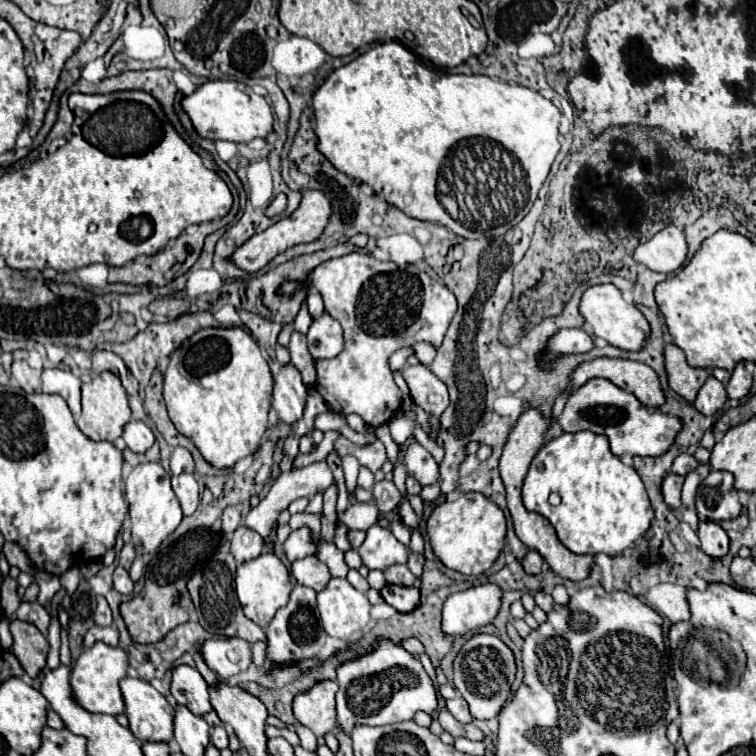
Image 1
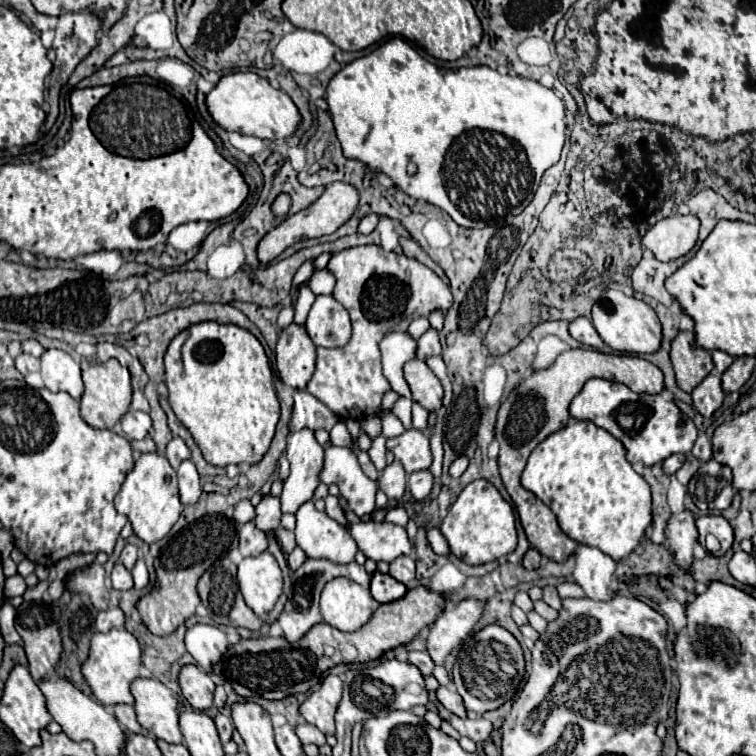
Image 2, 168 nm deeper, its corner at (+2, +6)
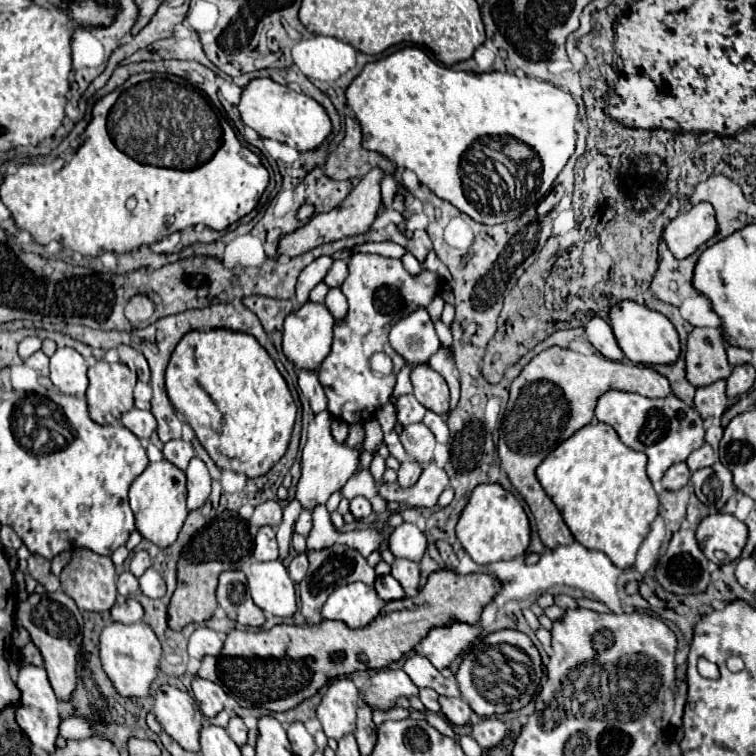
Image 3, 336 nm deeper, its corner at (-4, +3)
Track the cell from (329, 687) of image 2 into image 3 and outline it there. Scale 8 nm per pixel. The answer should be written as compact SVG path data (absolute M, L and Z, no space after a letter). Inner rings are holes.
M335 679L317 707L317 719L327 737L341 739L355 731L355 713L359 707L359 691L351 679Z

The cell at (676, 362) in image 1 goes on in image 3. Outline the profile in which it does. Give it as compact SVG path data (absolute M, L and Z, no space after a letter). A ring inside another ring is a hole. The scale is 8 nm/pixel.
M695 327L687 337L685 365L687 381L697 389L719 379L727 379L727 375L731 375L731 367L727 363L721 331Z

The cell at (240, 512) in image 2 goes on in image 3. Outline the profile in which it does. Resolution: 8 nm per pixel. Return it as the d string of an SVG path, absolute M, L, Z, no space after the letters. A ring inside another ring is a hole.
M265 501L265 503L257 505L251 519L249 519L249 523L255 525L255 527L263 527L263 525L277 527L281 523L281 505L279 505L279 501Z

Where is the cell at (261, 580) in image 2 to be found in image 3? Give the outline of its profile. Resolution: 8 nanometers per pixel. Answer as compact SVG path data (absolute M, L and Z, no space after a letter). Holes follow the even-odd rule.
M255 561L247 581L257 607L277 617L293 617L297 611L295 587L281 561Z

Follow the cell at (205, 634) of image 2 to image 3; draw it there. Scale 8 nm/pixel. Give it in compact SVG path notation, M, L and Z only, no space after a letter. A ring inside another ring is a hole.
M199 627L189 637L189 655L195 659L203 659L207 655L219 655L221 649L223 649L223 637L209 627Z

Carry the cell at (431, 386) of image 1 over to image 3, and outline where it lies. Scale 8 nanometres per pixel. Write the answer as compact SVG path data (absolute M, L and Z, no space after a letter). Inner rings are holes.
M429 365L415 367L411 371L411 383L415 387L413 395L423 407L437 415L445 415L449 411L449 387L435 369Z

